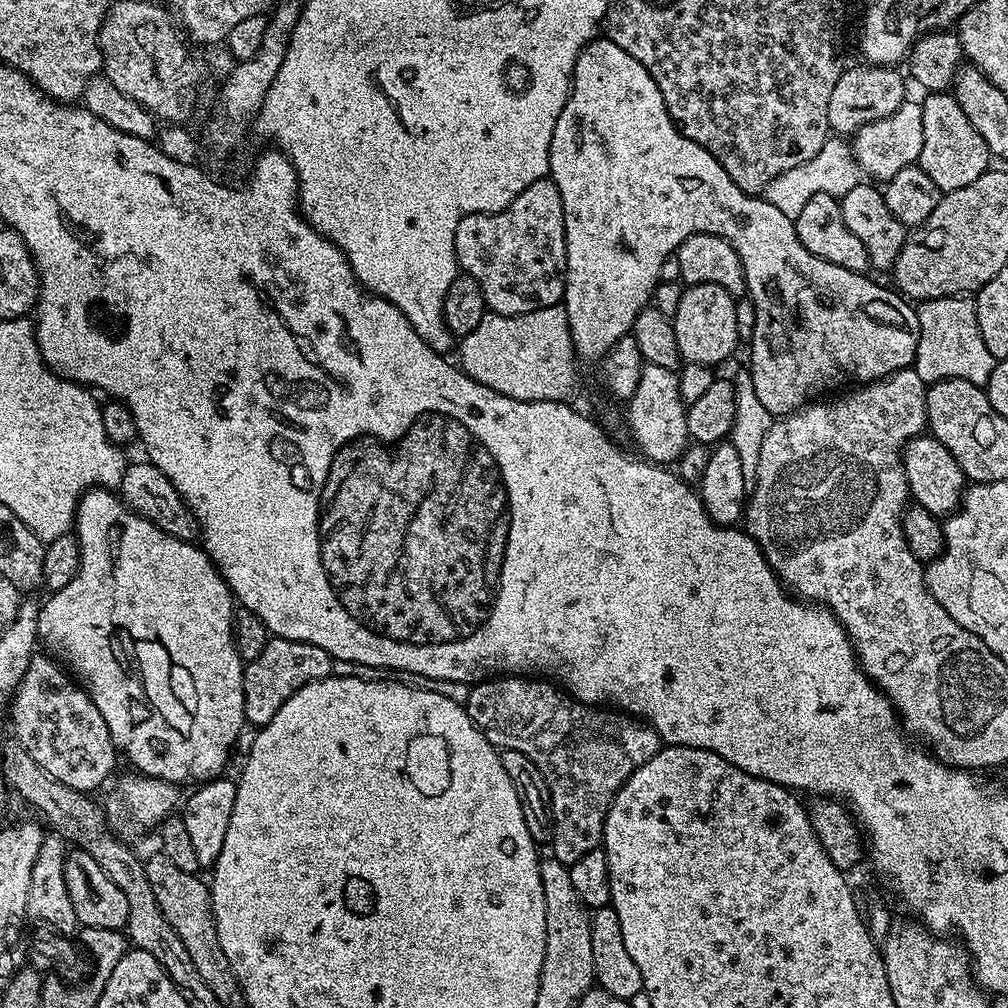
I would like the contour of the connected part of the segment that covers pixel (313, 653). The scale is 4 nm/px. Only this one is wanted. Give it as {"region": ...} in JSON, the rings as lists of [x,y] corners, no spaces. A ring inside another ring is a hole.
{"region":[[[269,639],[258,658],[244,665],[244,719],[249,725],[263,726],[282,710],[282,702],[290,698],[302,686],[333,675],[334,661],[322,646],[314,646],[301,640]]]}

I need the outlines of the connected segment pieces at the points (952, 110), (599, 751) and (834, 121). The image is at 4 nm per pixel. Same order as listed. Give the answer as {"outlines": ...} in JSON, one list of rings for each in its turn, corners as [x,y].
{"outlines":[[[[928,92],[922,100],[922,154],[918,166],[934,182],[941,193],[962,190],[962,186],[970,186],[974,178],[989,171],[990,157],[986,142],[982,142],[982,134],[970,126],[970,118],[962,114],[962,106],[955,95],[948,92]]],[[[504,674],[499,678],[484,679],[488,680],[482,681],[481,684],[473,683],[468,689],[468,699],[466,701],[468,717],[476,724],[479,724],[480,733],[486,737],[496,749],[503,750],[509,748],[510,750],[518,750],[522,754],[526,754],[526,758],[530,758],[530,762],[534,762],[534,766],[540,771],[540,777],[544,780],[547,795],[550,797],[550,819],[552,821],[552,839],[550,841],[550,849],[552,848],[551,855],[558,862],[570,866],[574,862],[578,862],[578,858],[582,858],[582,854],[590,854],[590,850],[601,847],[604,838],[606,814],[610,810],[610,806],[614,802],[618,790],[628,781],[630,774],[634,774],[634,770],[638,770],[638,766],[650,762],[650,758],[654,758],[654,754],[660,752],[662,747],[660,735],[643,719],[631,714],[625,714],[620,710],[609,710],[604,706],[581,704],[573,700],[567,692],[561,690],[555,683],[549,682],[544,678],[525,678],[520,674]]],[[[867,62],[861,65],[861,68],[845,67],[838,78],[838,86],[834,86],[834,94],[830,94],[828,126],[833,133],[854,134],[862,126],[894,114],[906,102],[904,80],[895,67]]]]}

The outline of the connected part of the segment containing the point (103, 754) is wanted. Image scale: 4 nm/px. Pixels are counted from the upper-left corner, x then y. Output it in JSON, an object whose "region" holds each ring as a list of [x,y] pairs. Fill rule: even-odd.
{"region":[[[33,656],[11,704],[12,724],[20,735],[18,743],[42,770],[54,774],[58,782],[92,794],[115,770],[118,749],[102,714],[98,714],[98,706],[94,706],[88,693],[53,657]]]}

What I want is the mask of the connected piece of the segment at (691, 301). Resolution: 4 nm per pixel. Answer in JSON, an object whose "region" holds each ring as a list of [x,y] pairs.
{"region":[[[694,284],[684,288],[678,310],[670,318],[681,361],[717,366],[735,350],[741,343],[735,318],[736,302],[737,297],[722,290],[722,286]]]}

